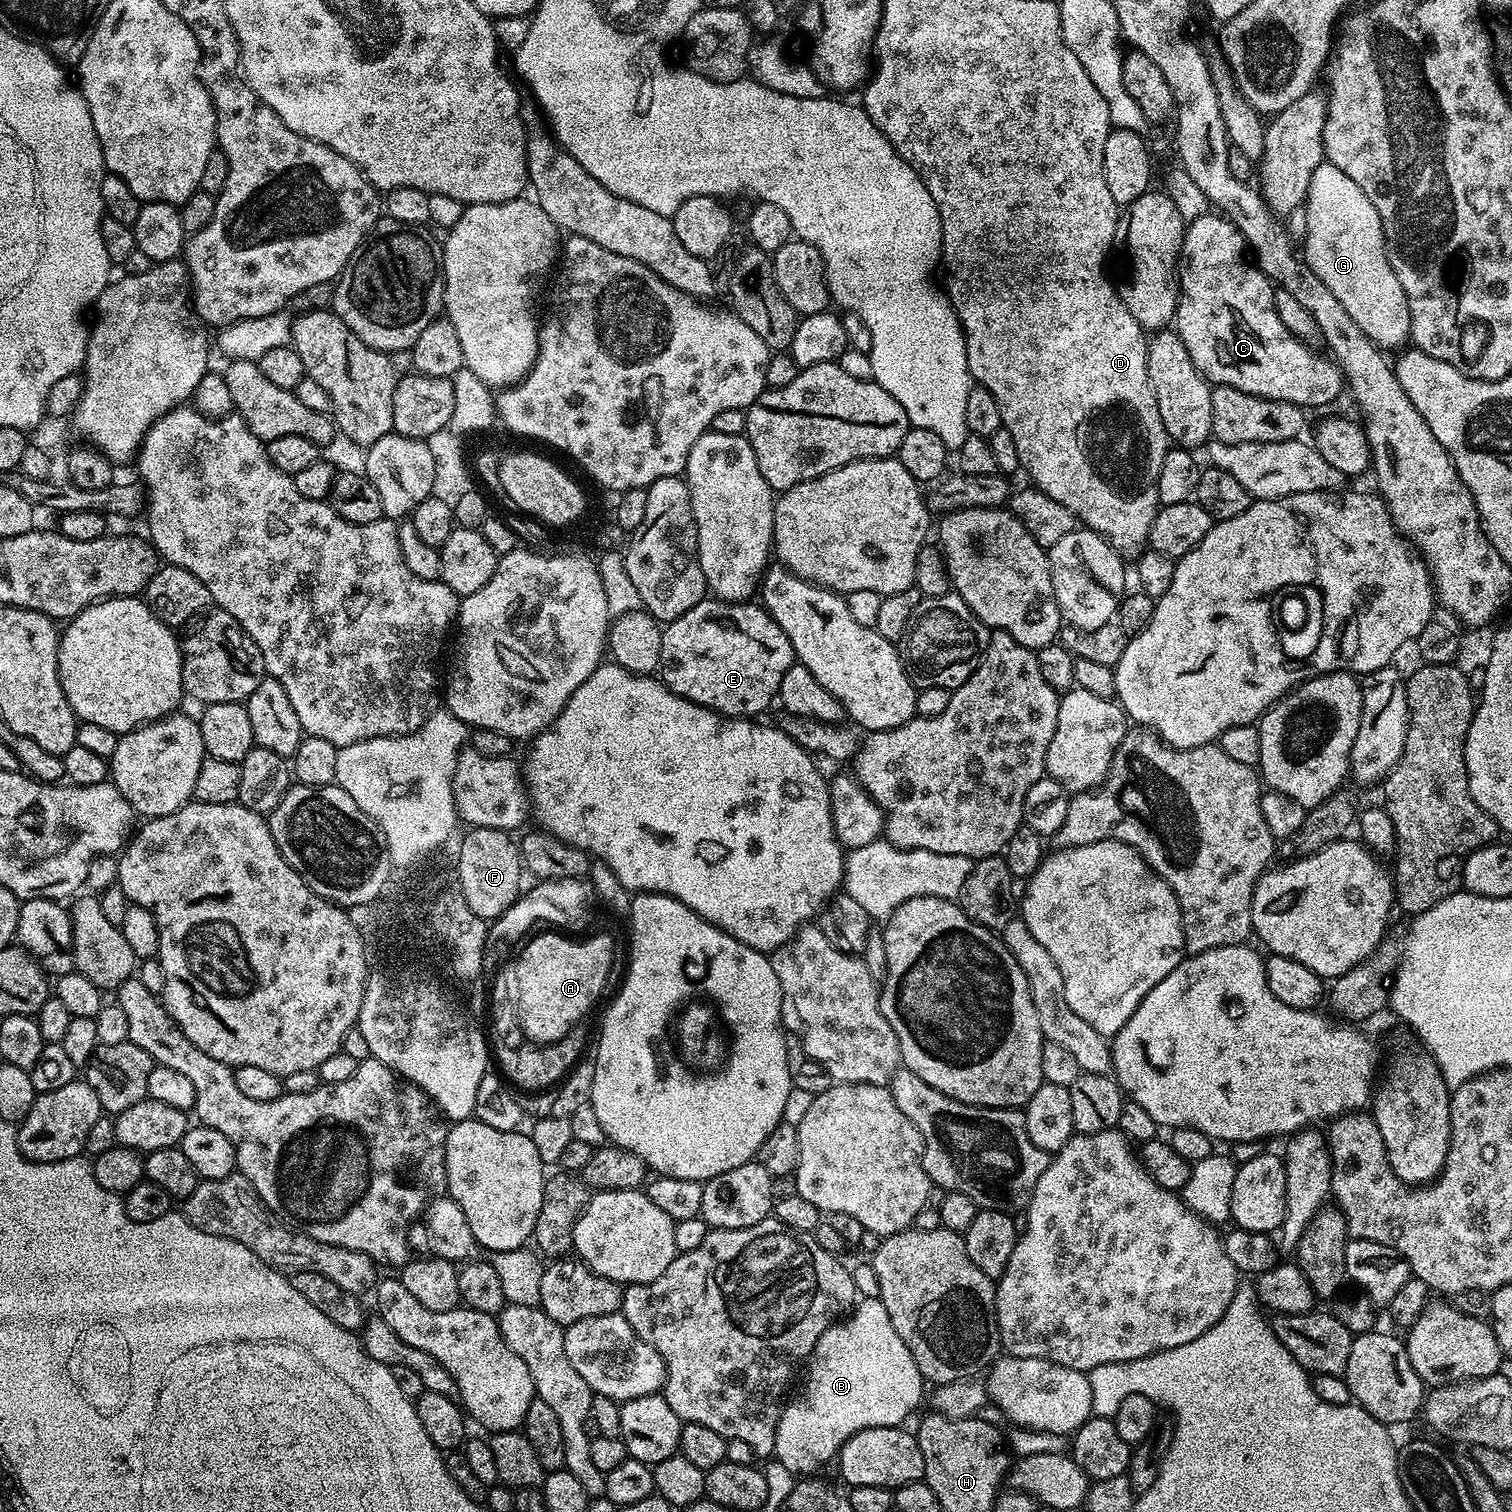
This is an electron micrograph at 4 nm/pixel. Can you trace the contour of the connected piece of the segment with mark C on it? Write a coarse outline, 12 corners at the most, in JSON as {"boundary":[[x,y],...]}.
{"boundary":[[1227,217],[1189,221],[1174,331],[1205,380],[1308,410],[1346,388]]}

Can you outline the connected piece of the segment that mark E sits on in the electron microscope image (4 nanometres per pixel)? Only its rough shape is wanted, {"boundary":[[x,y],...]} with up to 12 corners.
{"boundary":[[705,598],[663,625],[658,676],[756,718],[796,651],[759,603]]}

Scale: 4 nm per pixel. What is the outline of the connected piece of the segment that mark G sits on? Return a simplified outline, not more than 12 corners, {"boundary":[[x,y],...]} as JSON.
{"boundary":[[1310,178],[1302,259],[1377,348],[1410,306],[1354,178]]}

